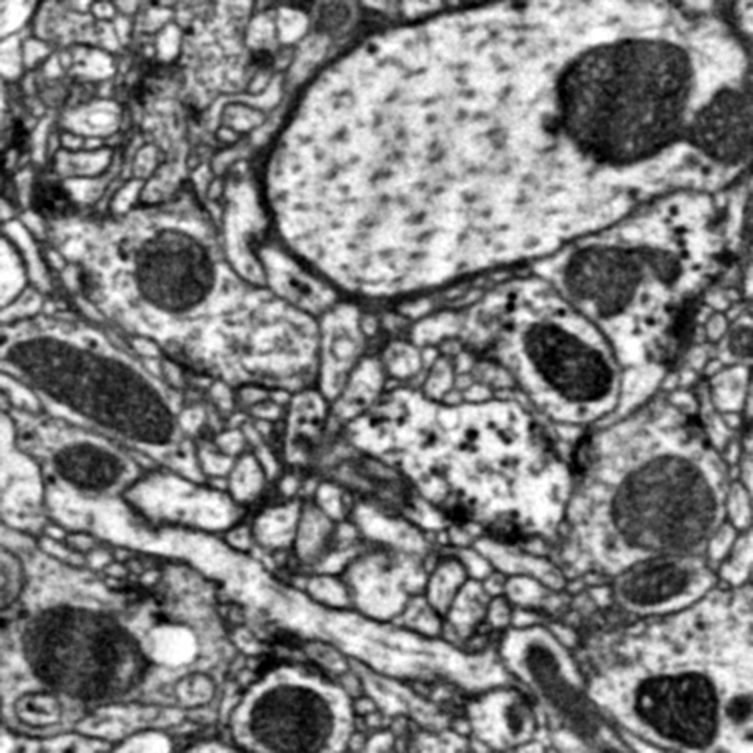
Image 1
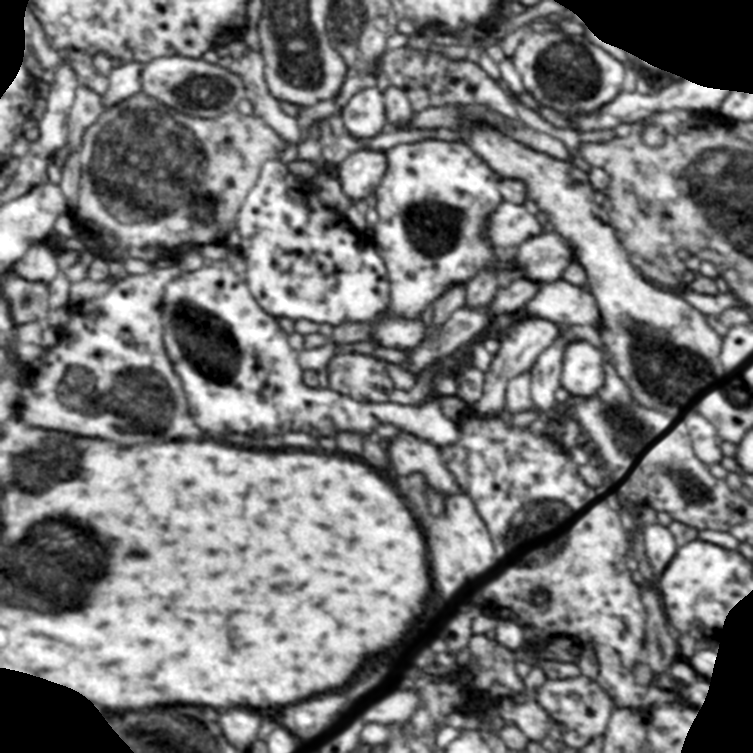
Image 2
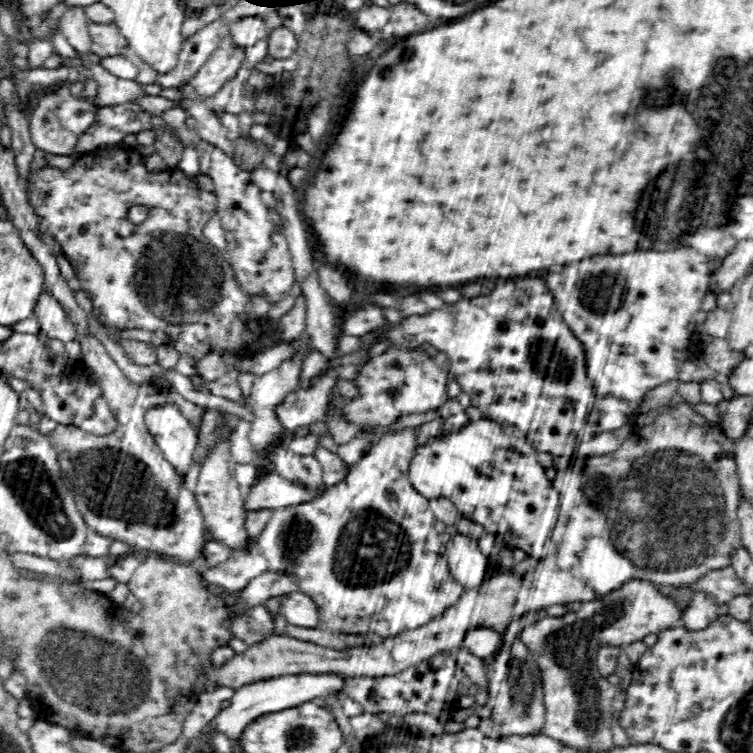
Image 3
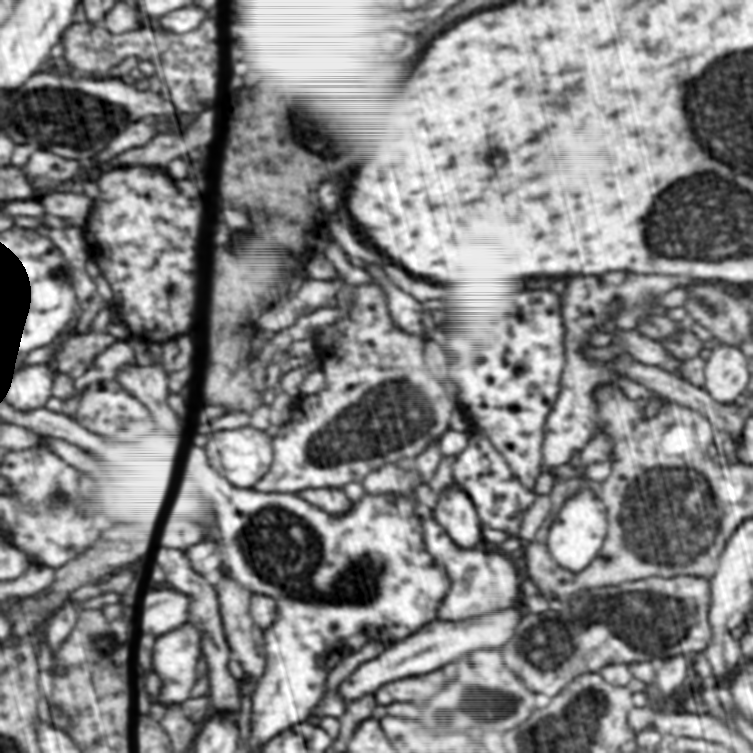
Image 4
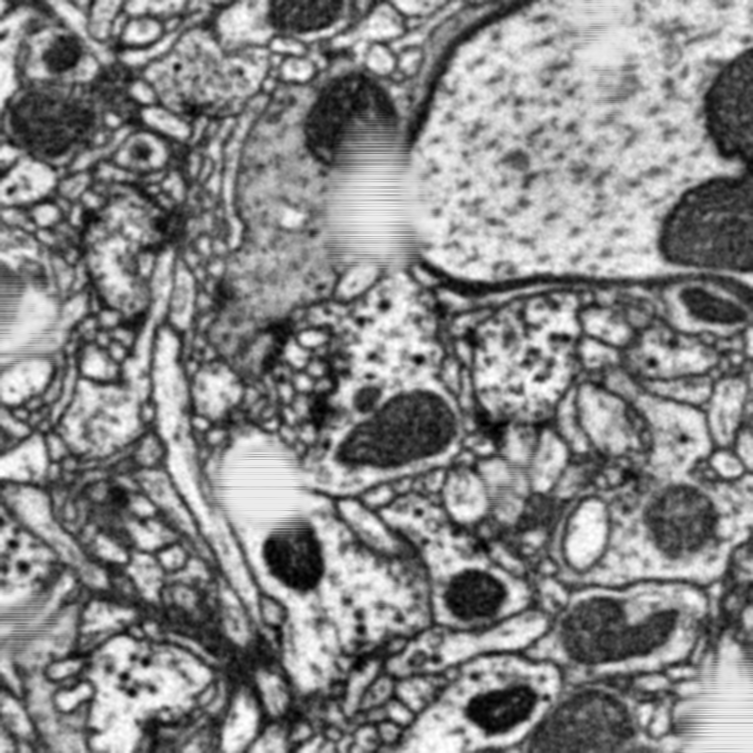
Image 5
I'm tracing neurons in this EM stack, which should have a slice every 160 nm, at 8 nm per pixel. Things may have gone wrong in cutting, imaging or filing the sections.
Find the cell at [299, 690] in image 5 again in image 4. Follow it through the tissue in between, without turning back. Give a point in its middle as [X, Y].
[339, 581]

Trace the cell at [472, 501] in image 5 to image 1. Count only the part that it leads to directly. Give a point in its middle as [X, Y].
[451, 574]

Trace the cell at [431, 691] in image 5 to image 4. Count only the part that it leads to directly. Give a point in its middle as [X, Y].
[419, 689]

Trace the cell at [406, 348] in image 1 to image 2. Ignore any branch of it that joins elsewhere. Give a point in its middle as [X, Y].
[362, 375]

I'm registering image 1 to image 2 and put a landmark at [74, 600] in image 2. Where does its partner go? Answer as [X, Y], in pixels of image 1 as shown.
[604, 76]

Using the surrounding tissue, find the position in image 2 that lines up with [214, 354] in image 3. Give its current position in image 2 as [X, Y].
[532, 456]

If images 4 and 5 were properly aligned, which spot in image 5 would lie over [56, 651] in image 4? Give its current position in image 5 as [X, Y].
[42, 649]

